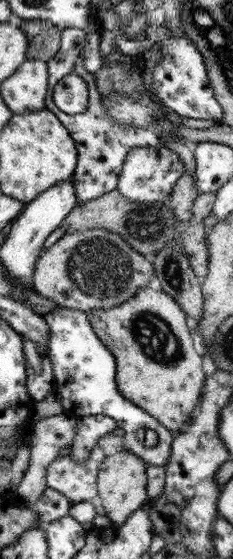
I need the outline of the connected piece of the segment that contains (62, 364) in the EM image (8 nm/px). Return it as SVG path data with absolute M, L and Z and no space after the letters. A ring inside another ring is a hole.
M60 306L44 318L49 328L50 341L47 355L53 368L54 390L63 395L65 414L74 418L80 415L107 415L115 419L118 427L123 429L122 451L139 455L145 463L151 463L153 467L165 466L172 457L172 441L175 436L156 416L149 415L149 412L137 407L120 391L116 383L116 356L99 339L85 312ZM145 425L159 435L155 447L145 447L143 441L135 437L135 431Z

